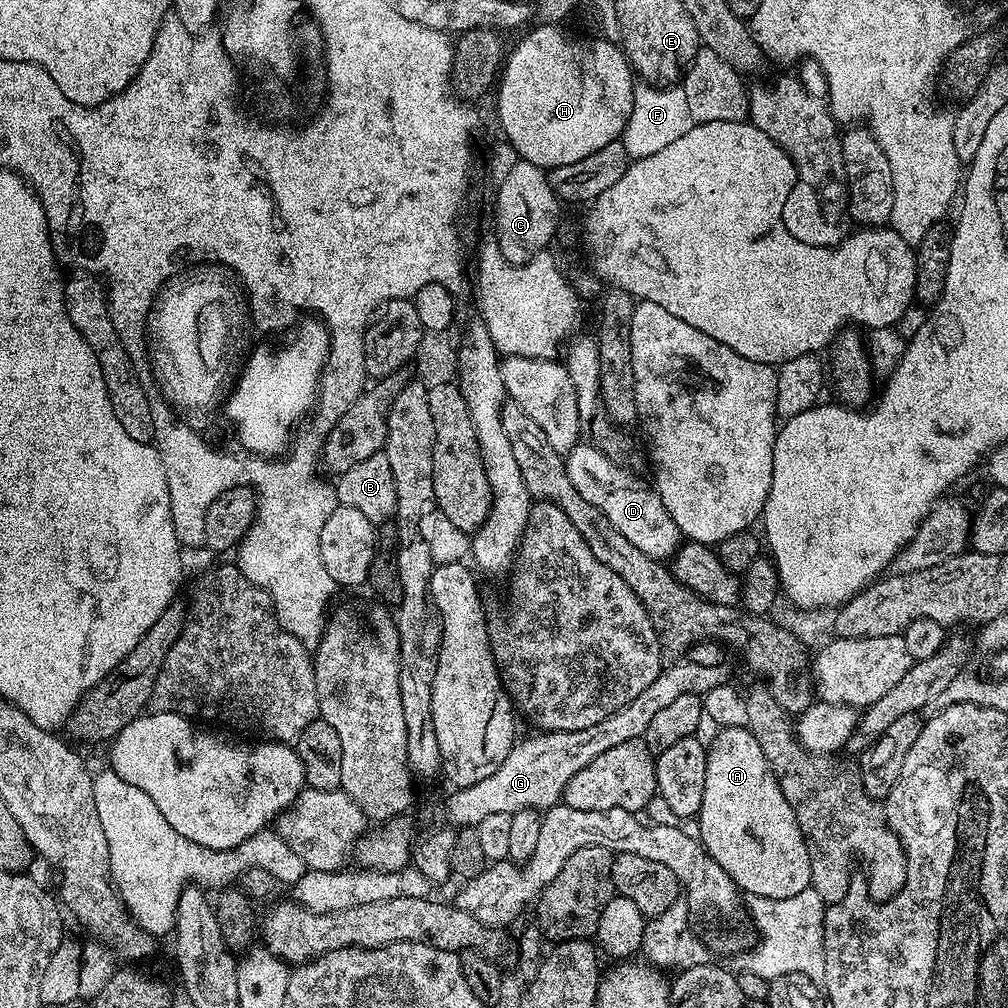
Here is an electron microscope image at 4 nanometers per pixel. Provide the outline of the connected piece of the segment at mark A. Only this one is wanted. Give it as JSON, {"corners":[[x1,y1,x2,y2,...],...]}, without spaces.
{"corners":[[721,727,707,745,706,758,706,791,702,794,702,806,698,823,700,832,698,839,704,849,730,874,730,878,741,893,762,898,794,898,794,894,802,894,802,890,811,888,810,857,807,854,806,842,803,841,802,830,794,810,782,794,782,787,772,773,770,765,758,741,748,727]]}

